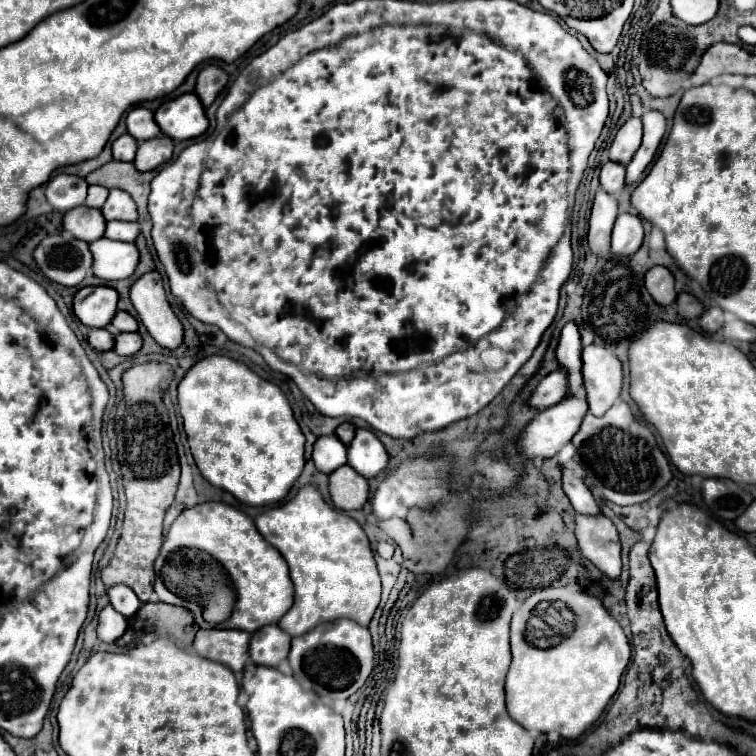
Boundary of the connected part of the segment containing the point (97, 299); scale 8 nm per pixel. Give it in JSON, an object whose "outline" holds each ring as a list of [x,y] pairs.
{"outline":[[[90,286],[78,292],[88,292],[82,300],[76,300],[74,296],[74,314],[78,320],[90,328],[104,328],[110,324],[118,310],[118,292],[108,286]]]}

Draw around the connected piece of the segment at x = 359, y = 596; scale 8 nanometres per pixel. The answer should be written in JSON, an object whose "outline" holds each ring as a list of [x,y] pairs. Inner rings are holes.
{"outline":[[[304,486],[282,506],[274,506],[256,518],[258,532],[280,550],[290,566],[294,604],[280,618],[280,628],[302,636],[322,622],[350,618],[368,626],[380,604],[380,576],[370,542],[356,520],[328,506],[314,486]]]}

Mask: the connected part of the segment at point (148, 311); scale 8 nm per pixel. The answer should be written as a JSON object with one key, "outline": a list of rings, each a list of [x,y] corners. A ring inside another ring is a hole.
{"outline":[[[156,270],[140,276],[130,288],[130,302],[136,308],[142,324],[150,336],[164,348],[178,348],[184,338],[184,330],[176,314],[172,312],[162,278]]]}

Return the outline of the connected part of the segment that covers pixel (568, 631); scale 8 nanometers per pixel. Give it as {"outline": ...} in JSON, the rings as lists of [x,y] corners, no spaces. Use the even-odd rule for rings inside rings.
{"outline":[[[542,588],[542,590],[536,590],[512,616],[512,664],[510,664],[510,672],[508,672],[508,678],[506,678],[506,708],[508,708],[508,714],[520,722],[520,726],[524,726],[526,730],[536,730],[536,732],[550,732],[550,730],[556,730],[560,736],[564,738],[578,738],[588,726],[592,726],[600,714],[604,712],[606,704],[610,702],[610,698],[616,694],[618,686],[620,686],[620,678],[630,662],[630,642],[624,634],[624,630],[620,628],[620,624],[604,610],[602,606],[602,600],[588,594],[588,592],[580,592],[580,590],[572,590],[572,588]]]}

